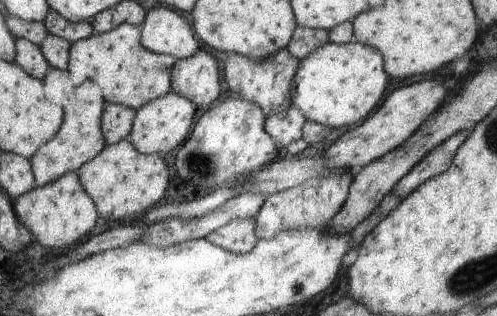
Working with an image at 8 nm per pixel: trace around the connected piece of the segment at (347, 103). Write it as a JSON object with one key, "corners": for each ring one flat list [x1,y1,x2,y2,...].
{"corners":[[328,41,300,61,293,80,292,106,302,111,308,121,331,127,347,127,368,118,380,106,388,84,384,72,384,54,362,43]]}

